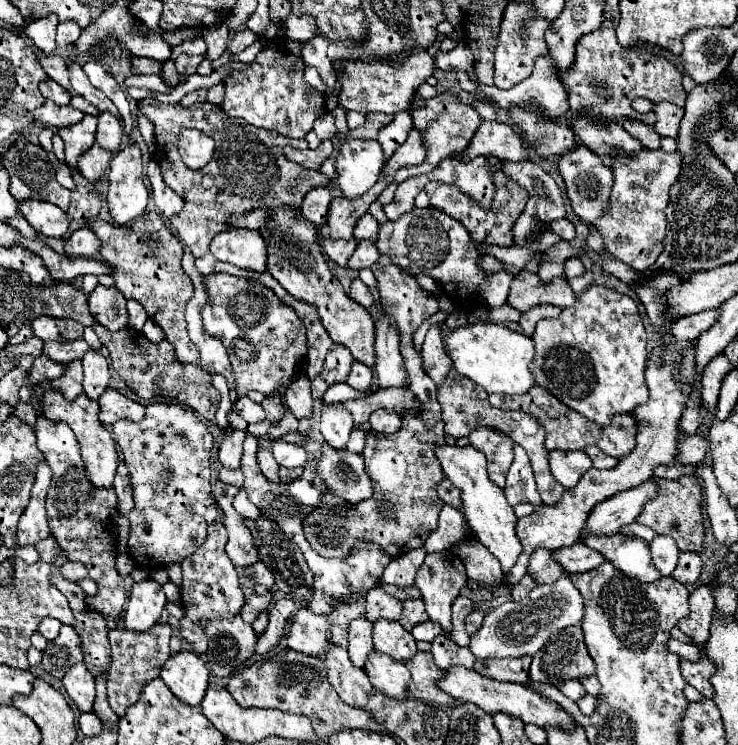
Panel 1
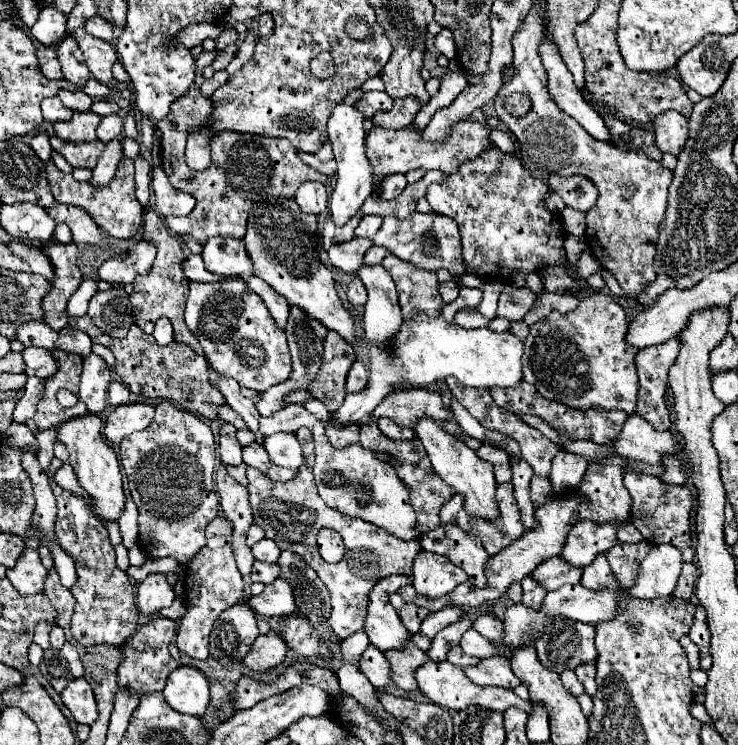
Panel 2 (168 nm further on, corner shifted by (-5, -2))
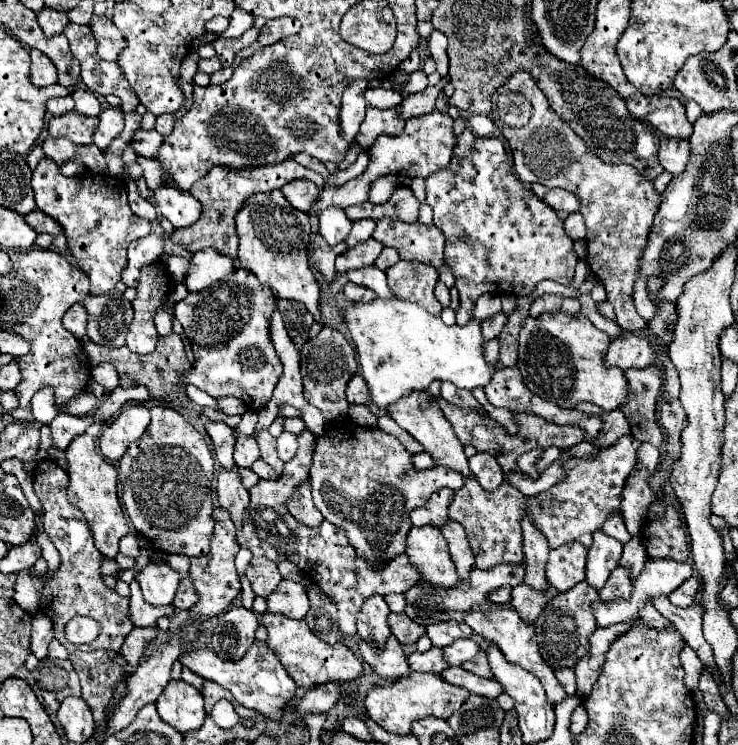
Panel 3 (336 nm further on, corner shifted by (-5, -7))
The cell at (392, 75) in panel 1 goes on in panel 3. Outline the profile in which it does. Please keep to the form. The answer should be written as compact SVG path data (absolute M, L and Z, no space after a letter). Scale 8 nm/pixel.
M368 88L364 98L366 104L376 108L394 108L402 102L402 96L396 90L386 88Z

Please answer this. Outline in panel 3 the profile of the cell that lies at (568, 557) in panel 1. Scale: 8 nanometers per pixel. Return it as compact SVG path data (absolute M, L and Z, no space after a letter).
M520 584L516 588L512 588L512 600L510 606L520 612L520 618L526 624L534 624L538 614L542 612L544 604L554 598L558 592L554 588L548 588L548 592L536 592L534 588L528 588L526 584Z

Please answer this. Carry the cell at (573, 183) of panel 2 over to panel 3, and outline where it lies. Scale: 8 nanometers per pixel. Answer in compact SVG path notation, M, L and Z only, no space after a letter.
M532 184L530 190L534 192L534 196L544 200L552 210L576 212L580 208L580 202L572 192L566 192L566 190L560 190L560 188L546 188L542 184Z

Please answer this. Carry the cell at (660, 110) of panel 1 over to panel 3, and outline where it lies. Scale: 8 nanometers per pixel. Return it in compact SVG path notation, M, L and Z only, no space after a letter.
M662 138L658 148L658 162L672 176L680 176L688 164L690 142L682 138Z

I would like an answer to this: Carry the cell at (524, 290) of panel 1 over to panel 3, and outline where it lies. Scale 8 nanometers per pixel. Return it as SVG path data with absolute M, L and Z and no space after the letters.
M502 312L496 314L496 316L492 316L492 318L486 318L486 320L482 322L484 342L488 342L488 340L492 340L492 338L498 338L500 330L504 328L504 324L506 324L506 316L504 316Z

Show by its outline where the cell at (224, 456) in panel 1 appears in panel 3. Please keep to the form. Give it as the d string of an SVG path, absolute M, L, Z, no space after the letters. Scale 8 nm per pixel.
M206 422L204 430L206 430L206 434L210 436L210 440L214 444L214 454L216 454L216 460L220 462L220 466L226 468L226 470L232 470L234 468L232 428L226 426L224 422Z

